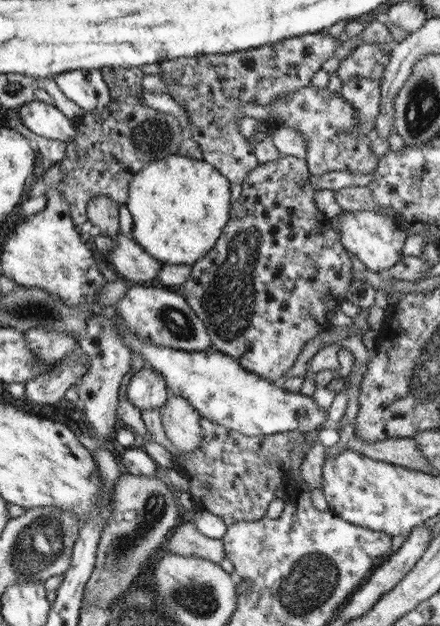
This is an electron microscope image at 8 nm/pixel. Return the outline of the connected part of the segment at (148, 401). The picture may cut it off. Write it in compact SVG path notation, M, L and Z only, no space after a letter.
M146 366L132 377L128 377L128 385L124 389L124 395L125 399L140 411L159 411L166 402L166 389L162 376Z

